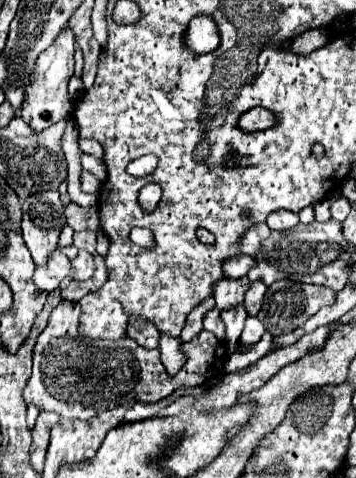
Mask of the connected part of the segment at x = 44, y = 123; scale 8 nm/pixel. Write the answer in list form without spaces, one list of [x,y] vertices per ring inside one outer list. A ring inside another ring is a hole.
[[[62,29],[58,39],[54,41],[54,45],[50,45],[36,59],[36,77],[32,77],[32,85],[28,87],[28,101],[24,101],[24,109],[20,111],[22,119],[34,133],[40,133],[40,131],[48,129],[50,125],[54,125],[62,119],[68,119],[72,115],[72,99],[70,99],[66,87],[68,87],[68,79],[74,73],[74,49],[76,49],[74,43],[76,41],[72,37],[72,31]]]

